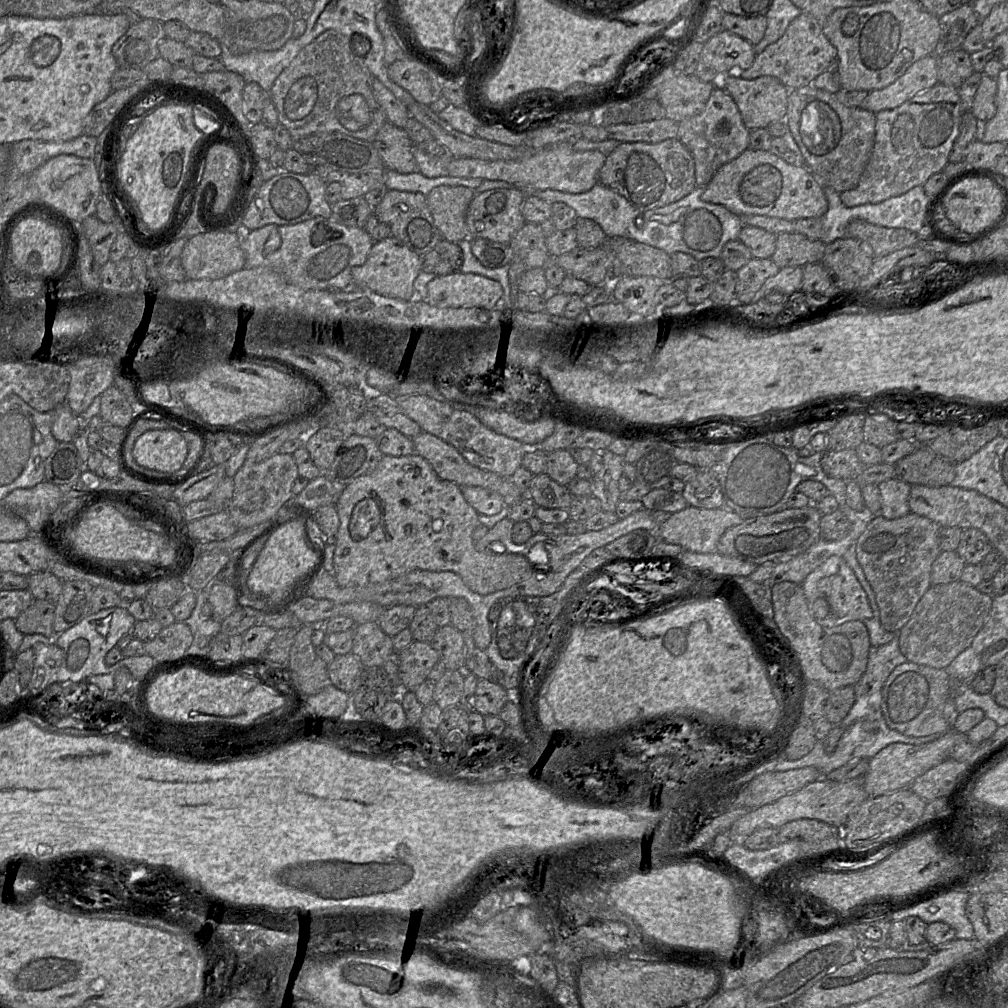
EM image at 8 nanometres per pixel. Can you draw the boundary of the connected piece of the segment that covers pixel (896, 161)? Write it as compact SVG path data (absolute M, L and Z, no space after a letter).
M937 83L900 106L875 114L875 143L869 161L857 186L840 193L840 199L847 207L880 203L891 197L902 195L915 186L923 185L933 174L942 172L949 163L949 155L959 135L963 113L957 88Z

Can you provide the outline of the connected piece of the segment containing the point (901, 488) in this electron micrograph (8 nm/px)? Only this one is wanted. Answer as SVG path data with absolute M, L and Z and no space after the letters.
M898 478L886 480L878 485L881 496L879 515L896 519L910 512L908 503L911 485Z

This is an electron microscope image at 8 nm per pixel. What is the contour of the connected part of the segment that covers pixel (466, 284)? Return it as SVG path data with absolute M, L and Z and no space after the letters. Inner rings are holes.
M455 272L435 276L427 285L426 302L438 308L499 307L500 283L475 273Z

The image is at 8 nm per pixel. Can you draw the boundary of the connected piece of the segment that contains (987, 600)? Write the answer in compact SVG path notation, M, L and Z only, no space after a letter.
M961 580L931 585L917 602L907 623L898 631L898 644L907 661L933 668L946 668L970 646L983 626L993 596Z

